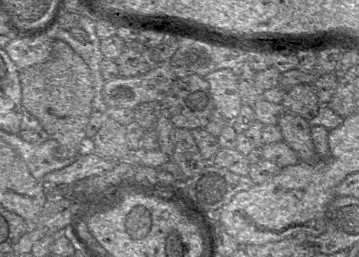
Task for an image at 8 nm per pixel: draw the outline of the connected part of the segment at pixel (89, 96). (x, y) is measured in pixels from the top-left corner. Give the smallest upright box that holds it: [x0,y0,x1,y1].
[19,40,94,159]

